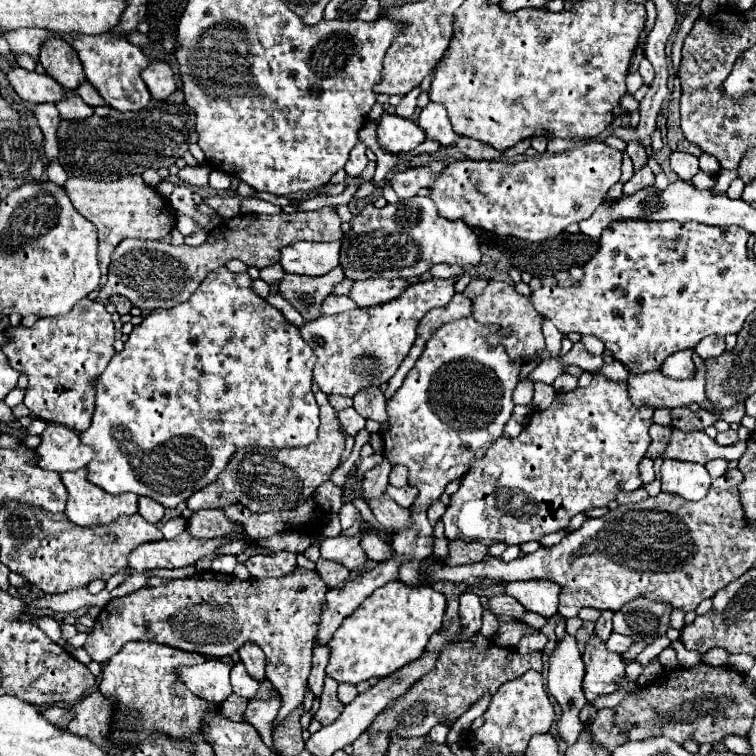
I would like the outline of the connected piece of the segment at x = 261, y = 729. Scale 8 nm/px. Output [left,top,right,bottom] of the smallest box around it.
[246,689,280,752]

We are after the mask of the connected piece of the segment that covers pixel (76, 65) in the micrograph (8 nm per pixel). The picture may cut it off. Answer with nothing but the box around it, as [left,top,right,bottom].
[40,37,86,91]

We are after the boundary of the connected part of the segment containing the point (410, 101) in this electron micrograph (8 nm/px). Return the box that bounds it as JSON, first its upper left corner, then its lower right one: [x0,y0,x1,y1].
[396,87,420,119]

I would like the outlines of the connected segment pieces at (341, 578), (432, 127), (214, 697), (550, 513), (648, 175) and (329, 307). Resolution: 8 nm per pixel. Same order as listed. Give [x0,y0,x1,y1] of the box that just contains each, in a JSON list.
[[316,557,350,589],[418,101,456,145],[176,657,230,703],[442,373,652,545],[624,165,654,195],[320,295,356,315]]

